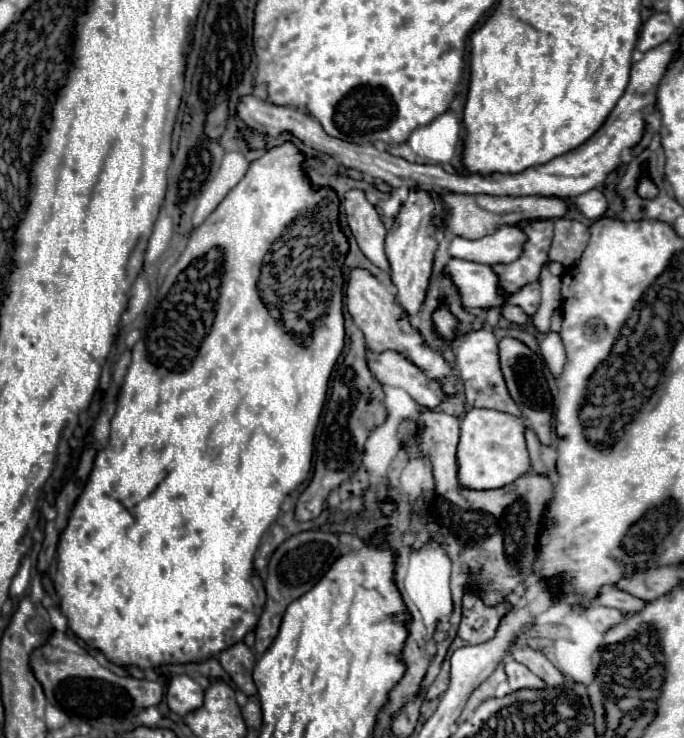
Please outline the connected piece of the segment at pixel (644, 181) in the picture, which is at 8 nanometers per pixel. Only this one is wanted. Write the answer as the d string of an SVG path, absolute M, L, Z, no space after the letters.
M642 177L640 179L640 183L638 183L638 195L640 197L656 197L656 193L658 193L658 189L656 189L656 185L648 179L648 177Z

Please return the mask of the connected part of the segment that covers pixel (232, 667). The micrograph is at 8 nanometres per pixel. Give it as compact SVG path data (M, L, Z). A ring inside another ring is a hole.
M232 645L232 649L226 649L218 657L222 669L230 675L234 685L244 693L244 695L256 695L256 685L252 681L252 669L254 669L254 653L244 645Z

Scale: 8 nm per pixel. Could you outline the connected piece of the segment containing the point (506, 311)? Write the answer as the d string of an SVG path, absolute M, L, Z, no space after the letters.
M504 305L502 317L512 321L512 323L518 323L518 325L524 325L528 321L528 315L518 305Z

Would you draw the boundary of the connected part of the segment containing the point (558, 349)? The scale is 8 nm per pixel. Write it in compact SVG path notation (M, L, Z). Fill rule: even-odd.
M548 333L542 343L540 343L540 351L542 351L542 357L546 359L552 375L560 375L562 369L564 369L564 363L566 363L566 353L564 353L564 343L562 343L562 337L558 333Z

